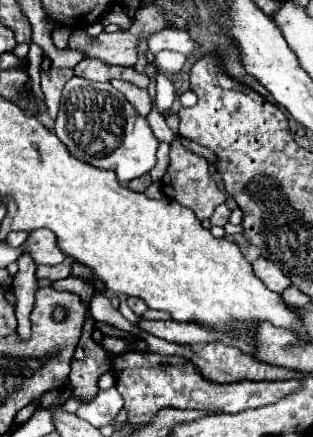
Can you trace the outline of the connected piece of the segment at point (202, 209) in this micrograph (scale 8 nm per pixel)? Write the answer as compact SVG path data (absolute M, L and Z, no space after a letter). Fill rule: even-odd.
M180 142L170 144L170 166L162 178L162 192L166 198L176 200L182 206L194 210L198 220L206 220L212 216L214 208L226 200L226 196L218 190L218 186L210 186L212 180L208 178L208 160L188 152Z

